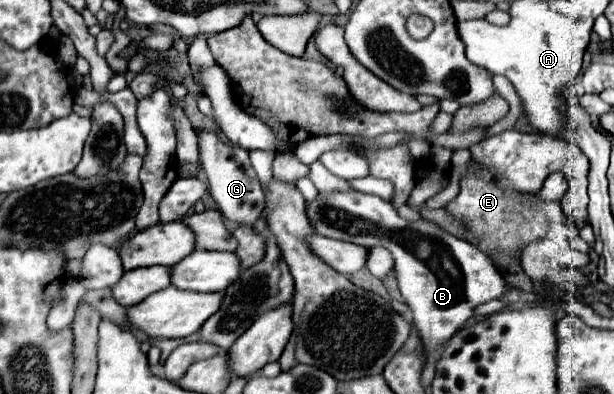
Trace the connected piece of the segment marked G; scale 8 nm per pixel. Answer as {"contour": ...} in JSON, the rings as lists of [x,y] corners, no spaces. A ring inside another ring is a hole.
{"contour":[[[201,130],[201,132],[197,132],[197,138],[199,138],[199,162],[209,178],[211,196],[219,204],[221,214],[227,220],[237,222],[239,226],[243,226],[243,224],[253,226],[255,220],[261,216],[265,196],[261,190],[259,178],[249,162],[249,154],[243,148],[233,146],[231,142],[223,140],[219,136],[219,132],[215,132],[215,130]]]}

